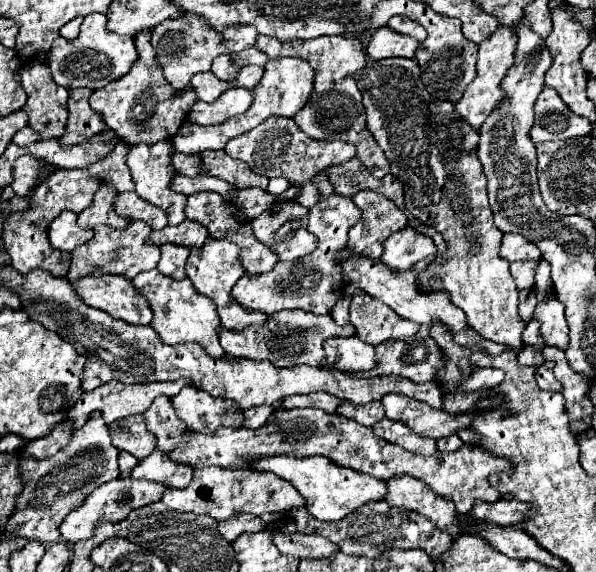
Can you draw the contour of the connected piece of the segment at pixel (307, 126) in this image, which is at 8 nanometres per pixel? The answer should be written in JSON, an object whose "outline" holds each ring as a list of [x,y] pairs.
{"outline":[[[260,35],[256,39],[256,49],[266,53],[270,59],[276,57],[300,57],[306,59],[316,69],[316,81],[314,91],[310,95],[310,101],[306,107],[294,117],[298,127],[312,139],[318,141],[334,141],[342,139],[348,143],[354,143],[358,147],[358,159],[368,167],[368,143],[374,145],[372,135],[366,129],[366,111],[362,107],[362,95],[352,79],[356,71],[360,71],[366,65],[366,55],[362,51],[362,43],[356,37],[318,37],[318,39],[292,39],[292,41],[278,41],[274,37]]]}

